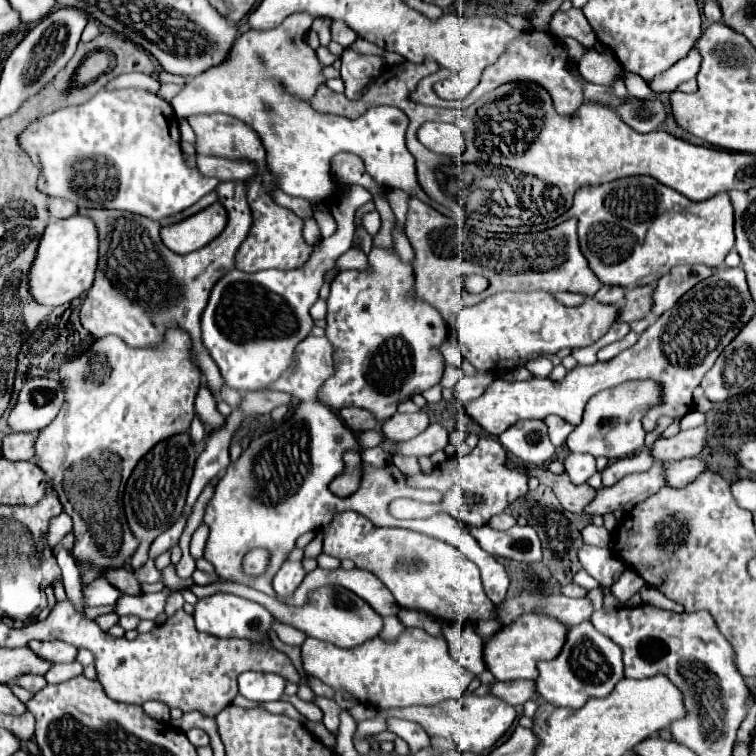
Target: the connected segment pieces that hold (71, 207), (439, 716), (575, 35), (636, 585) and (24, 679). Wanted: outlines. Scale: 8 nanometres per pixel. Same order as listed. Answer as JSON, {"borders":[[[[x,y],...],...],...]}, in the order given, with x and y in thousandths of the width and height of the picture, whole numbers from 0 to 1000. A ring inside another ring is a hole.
{"borders":[[[[69,263],[66,266],[66,284],[71,290],[85,290],[85,287],[95,287],[103,282],[103,271],[90,266],[90,263]]],[[[611,919],[608,925],[593,925],[593,927],[585,927],[585,930],[571,933],[571,935],[550,933],[550,935],[540,935],[540,938],[503,940],[495,951],[484,951],[484,954],[474,956],[471,975],[487,975],[487,972],[513,967],[513,951],[516,948],[542,951],[542,954],[556,956],[569,975],[587,975],[587,978],[598,980],[608,996],[622,993],[627,999],[638,999],[640,993],[651,991],[656,985],[656,980],[675,964],[677,954],[683,948],[683,940],[677,933],[661,930],[661,925],[656,925],[651,919],[640,919],[640,922]]],[[[757,9],[754,15],[743,17],[743,15],[735,15],[730,20],[730,28],[728,28],[728,36],[730,41],[743,52],[743,49],[757,49],[762,54],[767,54],[772,62],[783,62],[788,57],[788,49],[786,49],[786,41],[783,36],[778,33],[778,28],[770,22],[770,15]]],[[[828,753],[828,755],[820,761],[820,766],[807,776],[807,782],[810,782],[810,787],[825,800],[849,774],[852,774],[852,766],[849,766],[841,755]]],[[[26,893],[24,898],[21,898],[21,906],[26,906],[26,909],[32,909],[32,911],[37,911],[37,914],[42,914],[42,917],[50,917],[53,911],[58,911],[61,909],[61,898],[58,896],[53,896],[53,893]]]]}

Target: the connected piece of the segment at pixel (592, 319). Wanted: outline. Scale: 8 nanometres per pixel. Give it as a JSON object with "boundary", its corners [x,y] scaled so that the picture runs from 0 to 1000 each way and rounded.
{"boundary":[[[656,388],[627,406],[616,406],[606,419],[606,451],[611,470],[630,485],[640,491],[669,491],[683,483],[696,483],[701,475],[712,472],[712,467],[735,467],[738,462],[757,459],[778,459],[788,454],[794,446],[804,440],[804,435],[817,422],[820,409],[815,403],[802,403],[788,398],[786,393],[775,393],[765,406],[746,406],[730,396],[728,388]]]}

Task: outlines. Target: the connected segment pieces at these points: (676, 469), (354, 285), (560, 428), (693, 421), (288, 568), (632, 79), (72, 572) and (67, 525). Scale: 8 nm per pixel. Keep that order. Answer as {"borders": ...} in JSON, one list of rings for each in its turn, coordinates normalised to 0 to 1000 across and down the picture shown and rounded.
{"borders":[[[[926,604],[915,607],[902,607],[881,615],[881,628],[884,628],[884,642],[886,644],[905,644],[915,639],[926,626],[937,623],[937,615]]],[[[497,327],[492,329],[487,345],[489,356],[455,358],[439,372],[437,393],[431,397],[434,433],[430,434],[430,443],[444,459],[444,496],[429,507],[423,528],[442,541],[487,541],[497,549],[497,554],[503,554],[503,560],[508,560],[508,554],[516,554],[524,546],[529,533],[582,507],[587,488],[582,456],[587,454],[593,435],[585,417],[548,390],[548,358],[542,351],[532,348],[526,337]]],[[[725,549],[725,552],[720,554],[720,560],[722,560],[722,565],[725,565],[728,583],[730,583],[735,591],[746,589],[746,586],[749,586],[749,578],[759,570],[759,565],[757,565],[754,560],[746,560],[746,554],[741,554],[741,552],[735,552],[735,549]]],[[[913,544],[913,546],[909,546],[907,550],[901,554],[899,567],[915,567],[931,562],[931,560],[934,560],[934,549],[931,549],[931,546],[926,546],[926,544]]],[[[378,742],[370,755],[365,758],[360,774],[362,774],[362,782],[370,787],[370,790],[381,790],[392,782],[392,776],[399,771],[399,766],[405,763],[405,755],[399,750],[397,742]]],[[[828,97],[825,102],[828,107],[828,115],[831,115],[831,123],[847,134],[857,134],[862,128],[862,118],[854,112],[854,107],[839,97]]],[[[82,721],[74,724],[74,739],[82,753],[82,766],[85,766],[90,792],[103,808],[110,807],[108,769],[106,769],[106,755],[101,750],[101,742],[95,742],[95,734],[87,731]]],[[[85,676],[66,687],[66,694],[63,694],[63,724],[66,726],[71,726],[95,702],[95,693],[95,687]]]]}

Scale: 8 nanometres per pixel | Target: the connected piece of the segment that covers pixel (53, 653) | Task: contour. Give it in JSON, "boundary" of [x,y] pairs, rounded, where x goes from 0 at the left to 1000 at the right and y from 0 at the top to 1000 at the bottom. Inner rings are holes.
{"boundary":[[[40,848],[37,856],[69,877],[98,877],[103,858],[85,848]]]}

